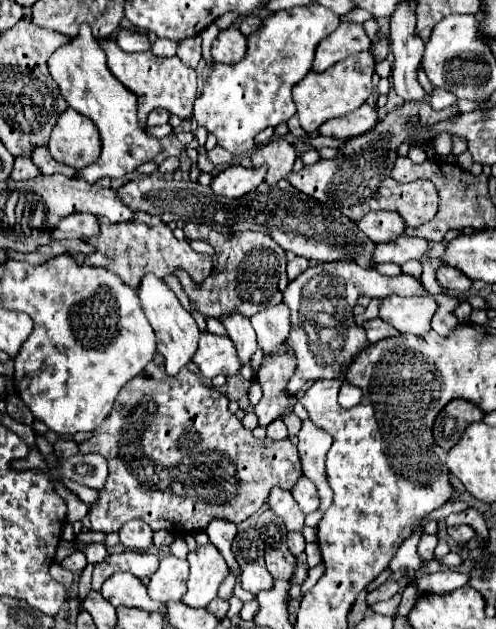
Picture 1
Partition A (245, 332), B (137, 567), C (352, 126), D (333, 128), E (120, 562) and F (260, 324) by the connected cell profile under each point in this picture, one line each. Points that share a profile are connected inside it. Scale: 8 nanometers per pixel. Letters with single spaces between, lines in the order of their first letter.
A
B E
C D
F

